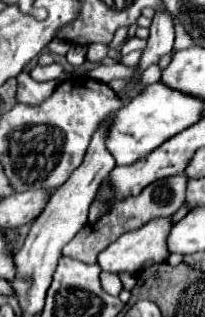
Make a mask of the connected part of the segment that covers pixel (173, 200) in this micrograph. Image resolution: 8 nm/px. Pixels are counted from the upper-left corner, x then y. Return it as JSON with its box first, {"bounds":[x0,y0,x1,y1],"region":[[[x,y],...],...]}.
{"bounds":[64,175,186,263],"region":[[[174,175],[168,179],[160,179],[154,181],[152,185],[148,185],[140,195],[136,197],[126,197],[118,203],[114,203],[114,207],[110,209],[110,213],[106,217],[102,217],[100,221],[96,221],[94,225],[86,225],[82,227],[76,237],[64,247],[64,255],[78,259],[82,263],[96,263],[96,257],[100,251],[104,251],[110,243],[114,243],[120,235],[138,229],[142,225],[146,225],[150,219],[158,219],[158,217],[170,217],[172,213],[176,213],[182,207],[182,199],[184,199],[184,191],[186,191],[186,177],[184,175]]]}

